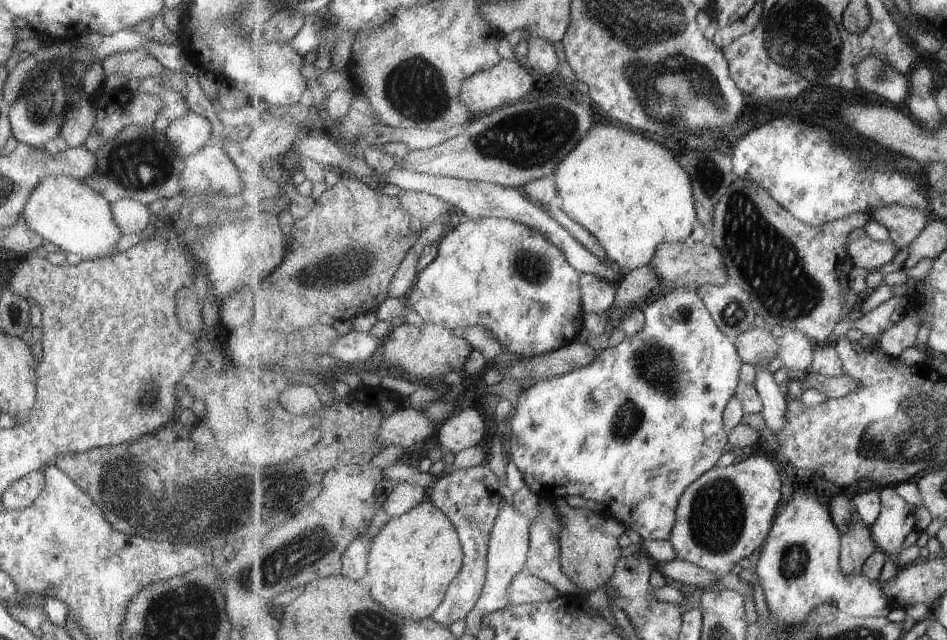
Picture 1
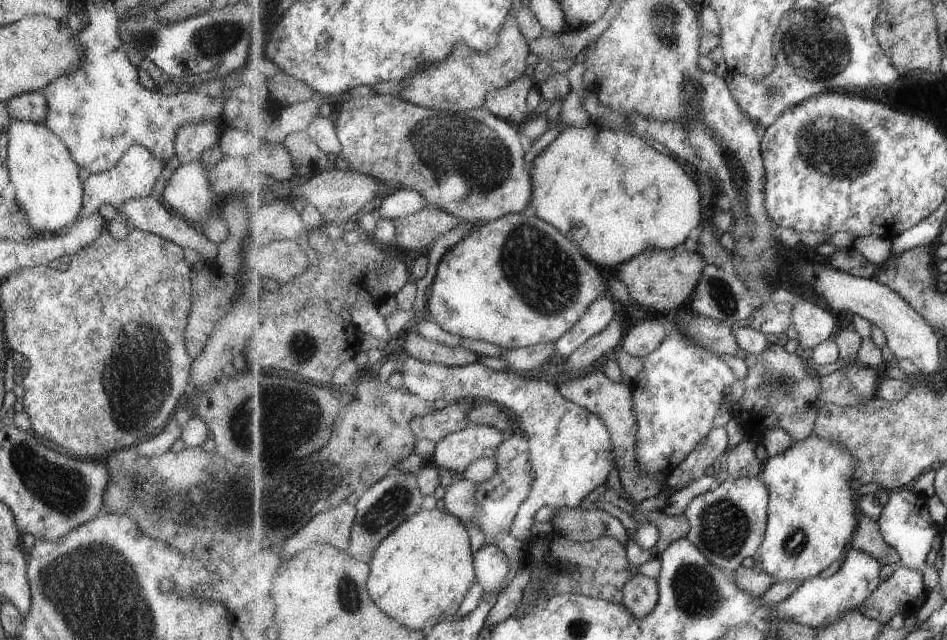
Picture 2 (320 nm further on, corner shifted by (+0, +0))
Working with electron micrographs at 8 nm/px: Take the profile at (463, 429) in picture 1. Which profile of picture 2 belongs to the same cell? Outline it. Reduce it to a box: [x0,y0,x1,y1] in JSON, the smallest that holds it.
[431,423,506,475]

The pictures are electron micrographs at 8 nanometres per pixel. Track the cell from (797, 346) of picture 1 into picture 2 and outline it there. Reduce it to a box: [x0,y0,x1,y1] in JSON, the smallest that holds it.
[794,300,837,350]

